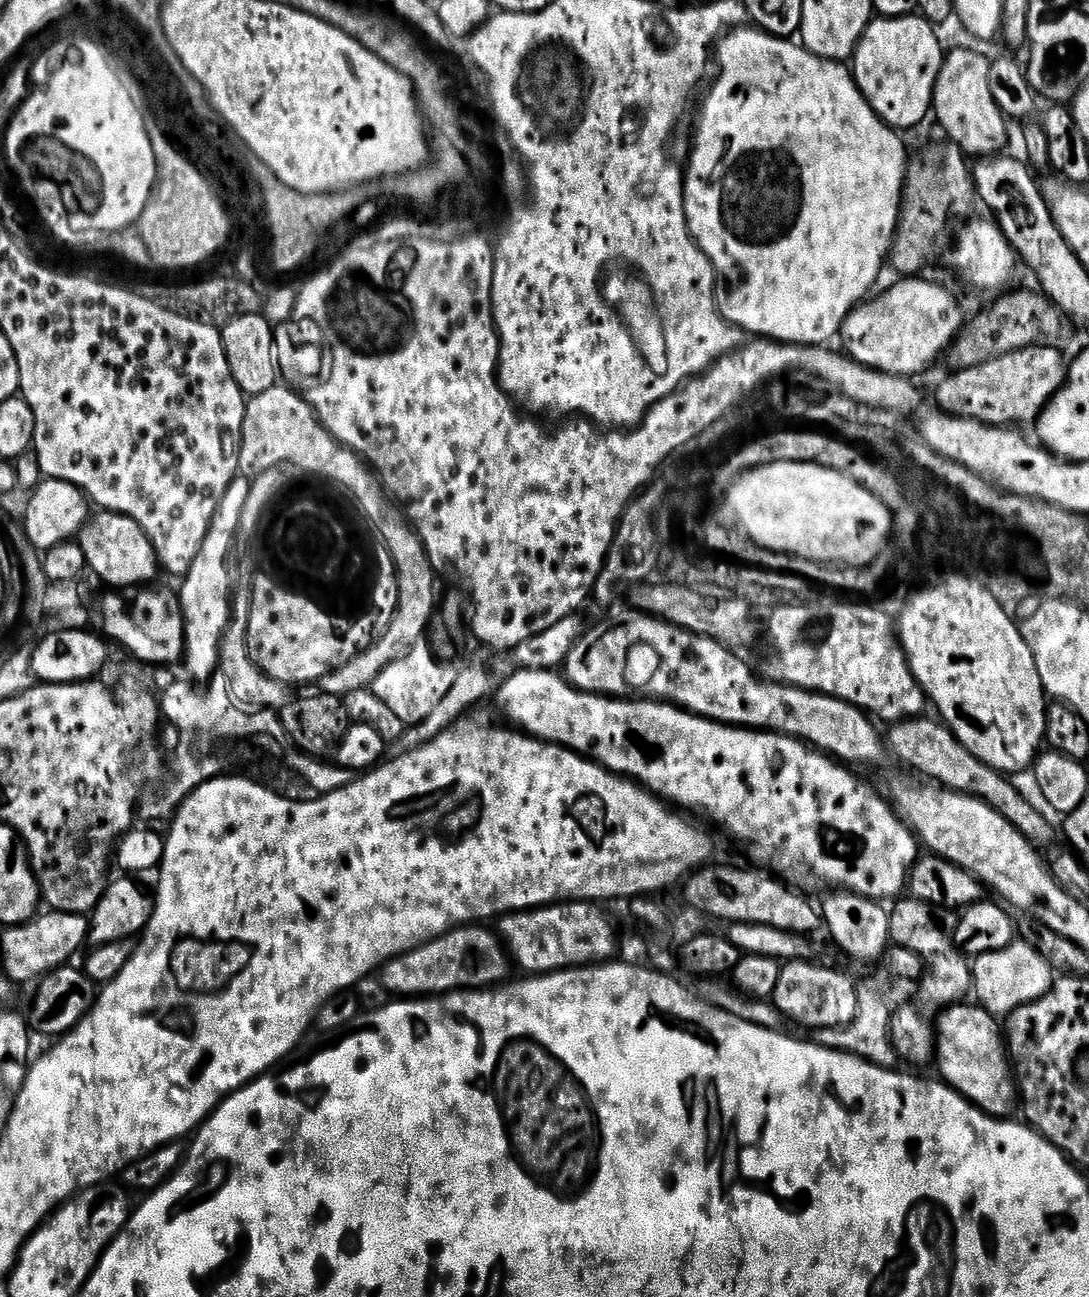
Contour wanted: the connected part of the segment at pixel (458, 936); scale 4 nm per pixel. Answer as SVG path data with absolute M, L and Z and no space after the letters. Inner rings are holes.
M465 926L455 928L436 940L426 942L398 958L388 961L382 969L384 984L393 992L396 998L427 998L430 996L443 996L445 992L458 992L461 990L479 990L500 986L505 983L504 956L506 960L506 945L495 931L488 926Z

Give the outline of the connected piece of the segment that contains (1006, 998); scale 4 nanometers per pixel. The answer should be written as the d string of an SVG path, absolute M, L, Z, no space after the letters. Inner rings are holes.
M1013 942L1004 949L982 953L971 961L972 987L979 1007L992 1016L1006 1018L1023 1004L1045 996L1053 986L1054 975L1048 960L1032 944ZM980 999L980 1000L979 1000Z

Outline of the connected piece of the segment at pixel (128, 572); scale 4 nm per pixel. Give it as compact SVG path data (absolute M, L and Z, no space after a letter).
M107 510L97 511L80 531L78 543L85 554L85 562L90 572L92 570L102 583L109 584L109 589L148 586L155 581L152 579L158 573L156 551L142 526L134 522L134 518Z

